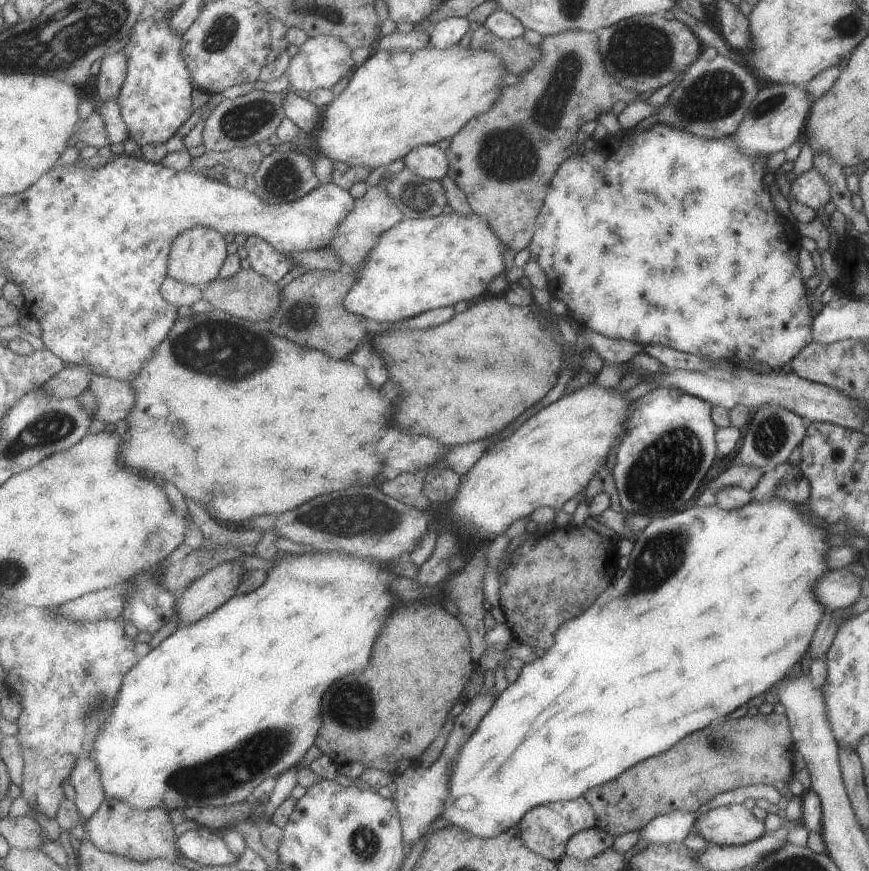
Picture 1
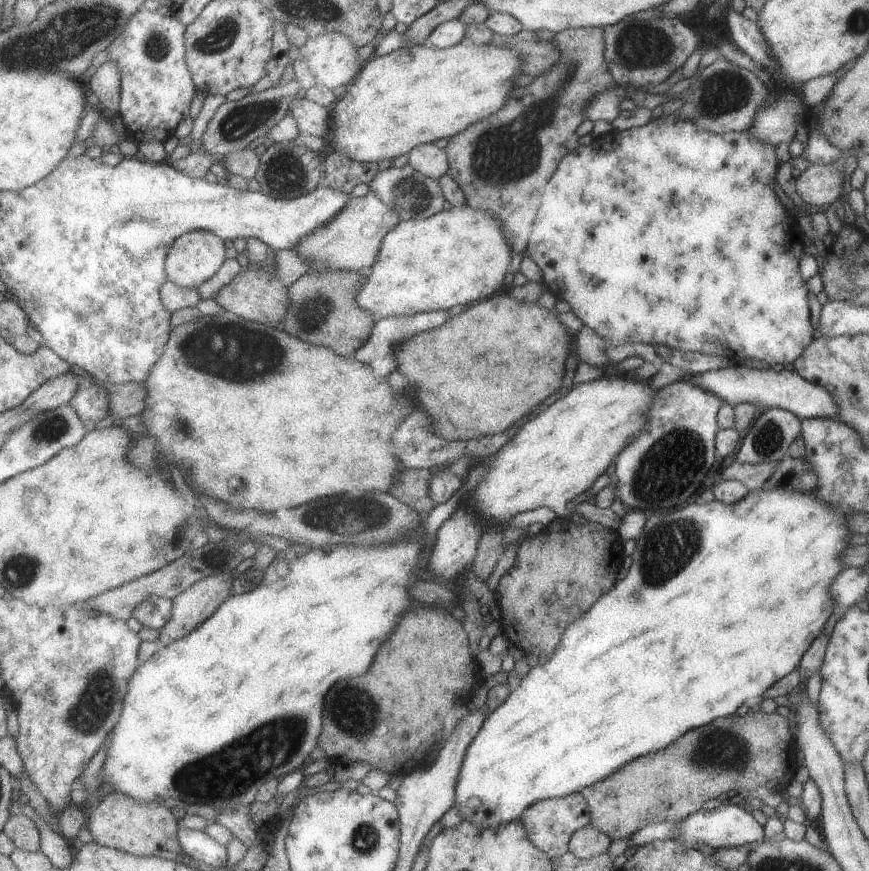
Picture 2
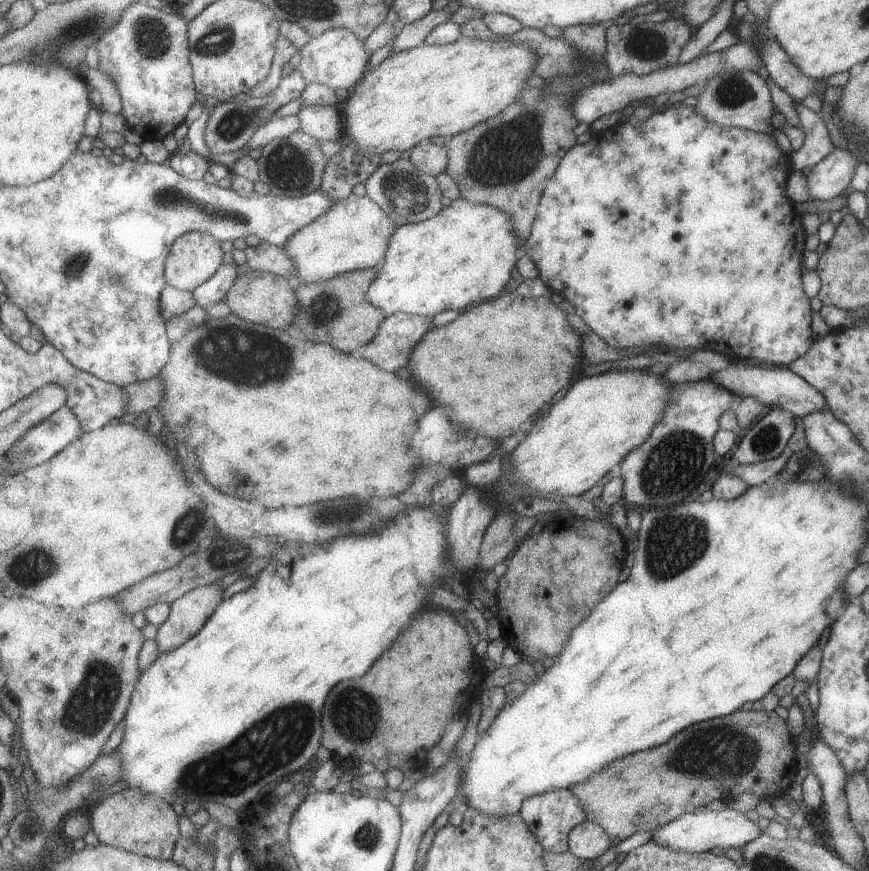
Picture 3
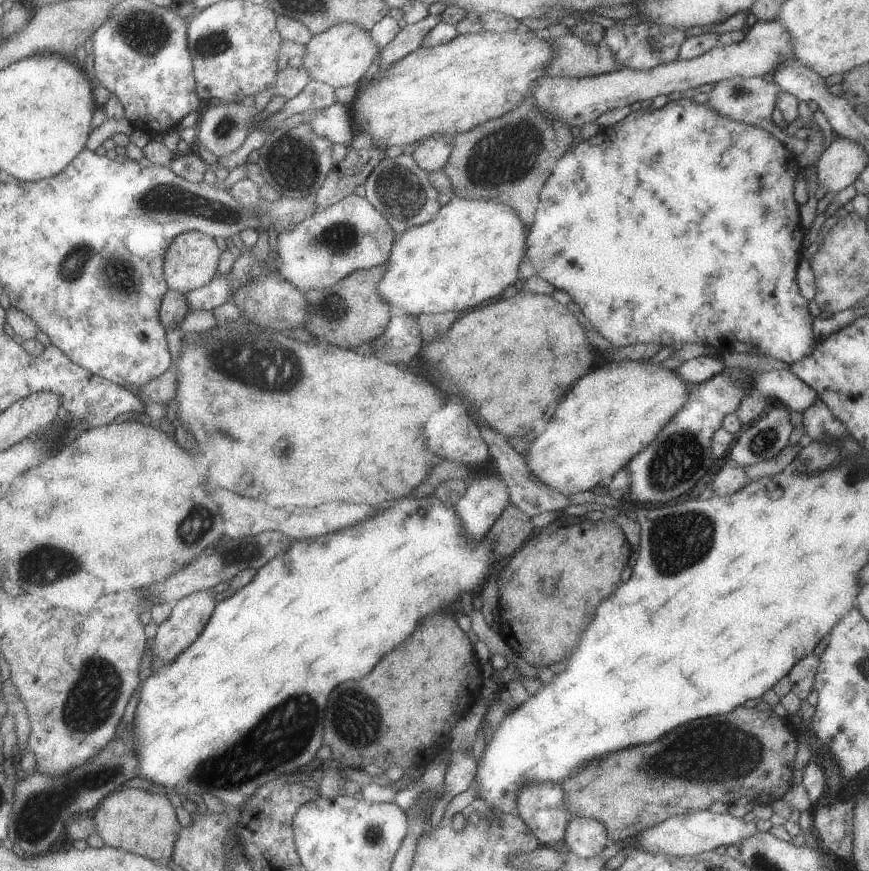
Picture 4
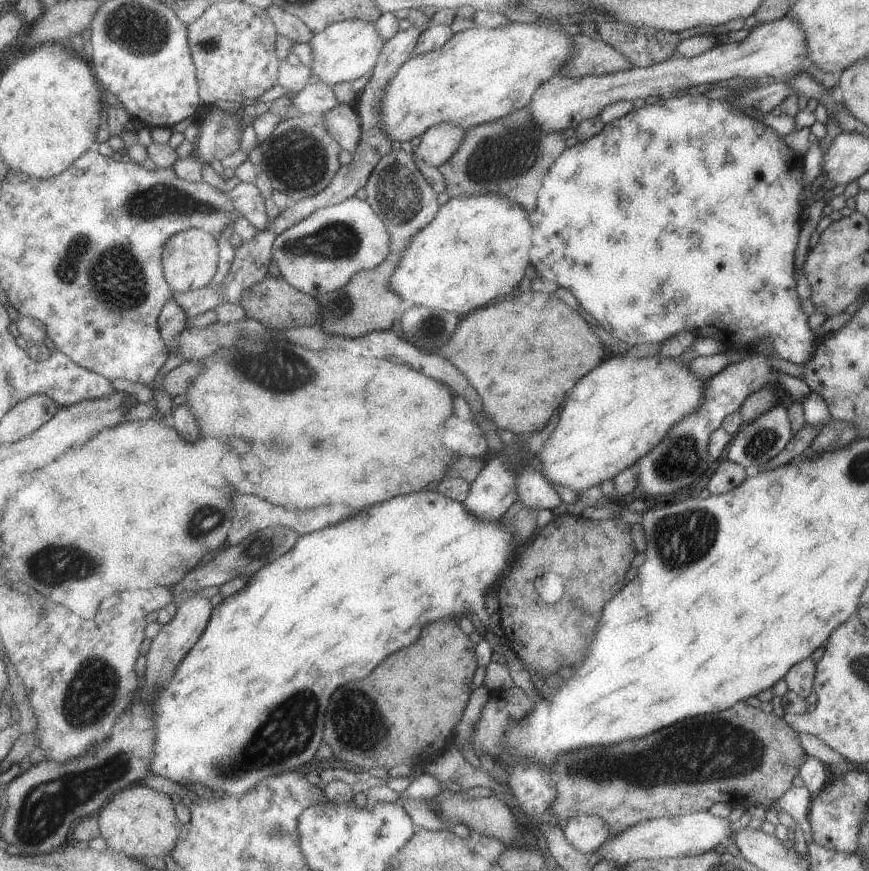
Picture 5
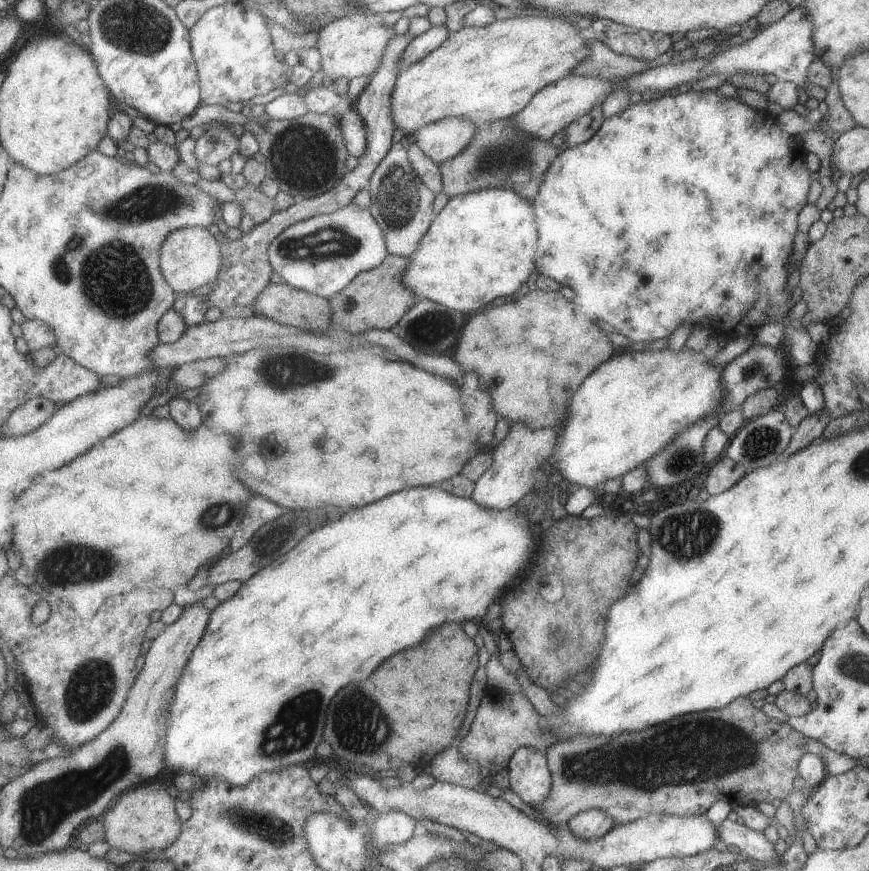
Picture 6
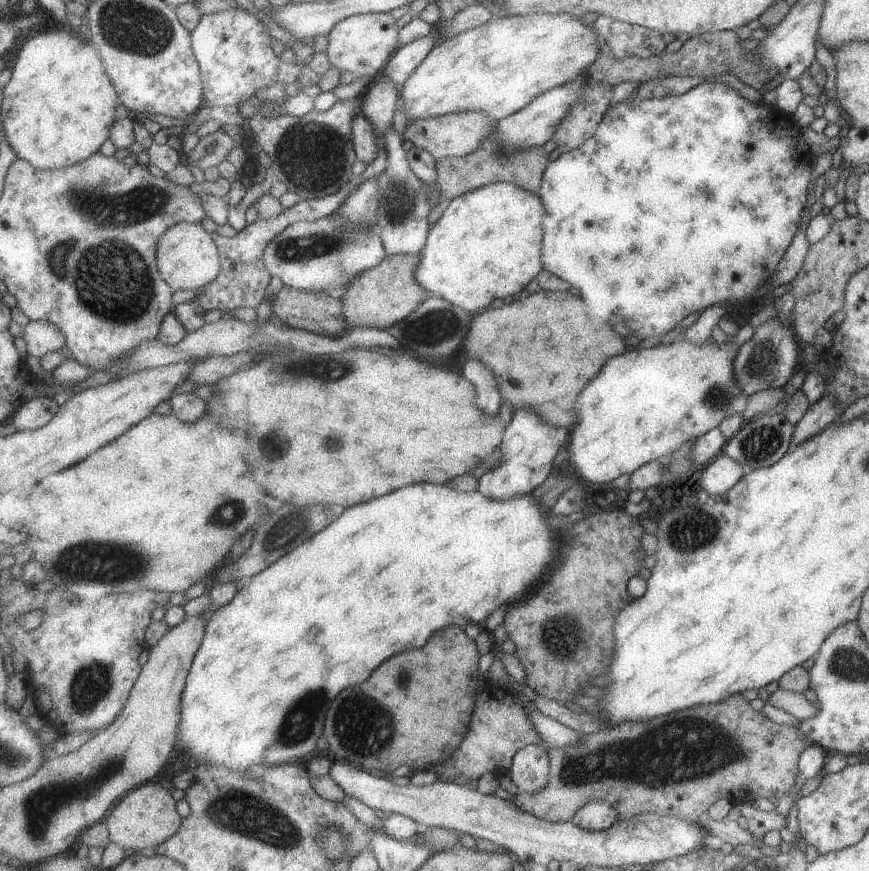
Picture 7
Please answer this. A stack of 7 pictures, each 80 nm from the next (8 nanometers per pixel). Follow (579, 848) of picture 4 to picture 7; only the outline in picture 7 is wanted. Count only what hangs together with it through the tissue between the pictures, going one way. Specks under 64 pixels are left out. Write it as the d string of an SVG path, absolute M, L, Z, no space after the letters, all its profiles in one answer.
M599 799L583 805L572 820L579 828L588 831L605 830L618 820L616 810L608 802Z

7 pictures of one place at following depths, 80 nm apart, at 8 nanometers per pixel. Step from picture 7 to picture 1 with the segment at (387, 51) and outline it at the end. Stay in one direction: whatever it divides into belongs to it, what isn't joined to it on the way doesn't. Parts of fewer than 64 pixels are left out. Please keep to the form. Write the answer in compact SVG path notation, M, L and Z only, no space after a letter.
M319 35L299 47L298 53L291 59L287 72L294 92L303 90L313 92L318 88L331 89L343 76L351 74L355 67L352 48L341 38L333 35Z

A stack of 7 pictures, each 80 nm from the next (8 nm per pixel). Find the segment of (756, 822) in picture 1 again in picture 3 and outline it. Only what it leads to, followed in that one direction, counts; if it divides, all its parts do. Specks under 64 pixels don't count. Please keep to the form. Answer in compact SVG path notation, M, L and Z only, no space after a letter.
M701 807L691 813L685 813L677 818L657 827L650 836L653 841L662 847L681 852L702 853L712 848L726 849L733 847L741 850L744 844L759 836L761 831L755 822L748 820L745 814L725 808L720 811L710 811Z

